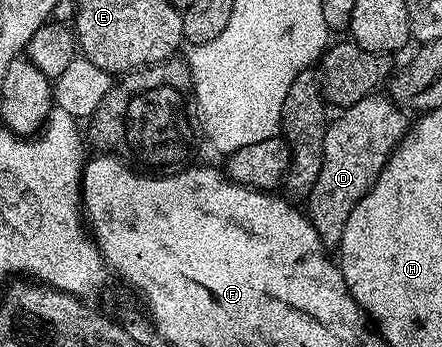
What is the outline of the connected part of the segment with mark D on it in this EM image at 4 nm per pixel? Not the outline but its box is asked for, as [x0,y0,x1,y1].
[305,93,409,247]

